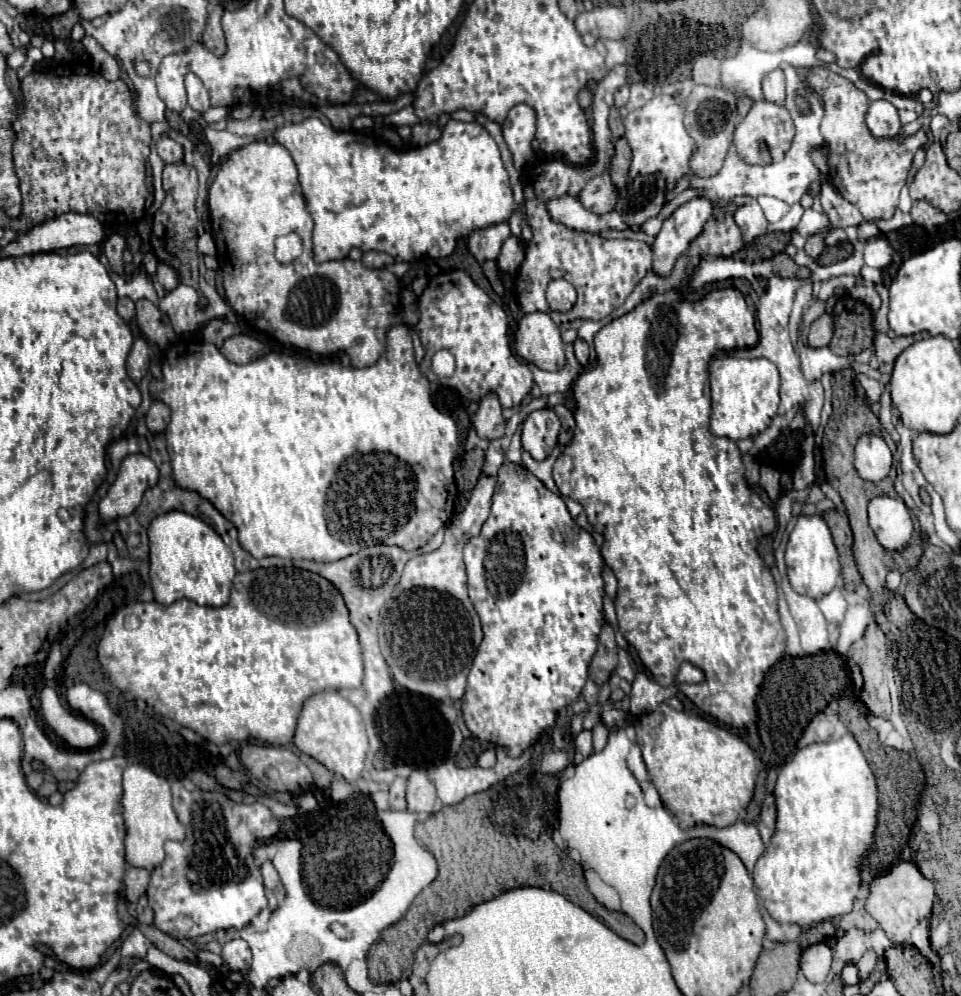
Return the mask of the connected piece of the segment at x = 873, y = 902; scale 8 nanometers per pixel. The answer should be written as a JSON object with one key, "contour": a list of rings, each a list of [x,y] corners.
{"contour":[[[900,861],[898,865],[890,867],[890,871],[882,877],[874,877],[868,881],[862,881],[862,887],[868,889],[866,897],[866,911],[880,923],[884,933],[894,941],[894,945],[904,945],[910,941],[910,931],[916,927],[918,919],[922,915],[928,915],[932,911],[934,901],[934,883],[928,881],[914,861]]]}

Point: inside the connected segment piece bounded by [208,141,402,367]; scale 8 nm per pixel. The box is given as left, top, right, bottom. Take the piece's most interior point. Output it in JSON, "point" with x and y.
{"point":[336,307]}

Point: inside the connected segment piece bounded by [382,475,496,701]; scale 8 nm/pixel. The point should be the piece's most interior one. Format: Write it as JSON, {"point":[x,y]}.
{"point":[434,632]}

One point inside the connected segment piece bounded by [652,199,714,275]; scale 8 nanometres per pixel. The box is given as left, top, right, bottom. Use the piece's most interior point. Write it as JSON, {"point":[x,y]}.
{"point":[686,223]}

